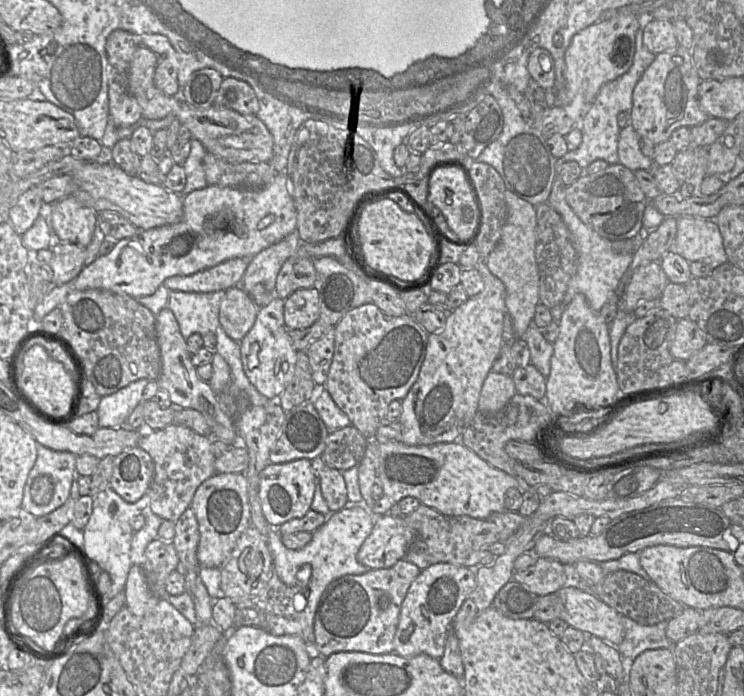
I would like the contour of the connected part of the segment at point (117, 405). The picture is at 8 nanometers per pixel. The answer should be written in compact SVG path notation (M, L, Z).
M140 379L119 389L115 393L102 396L97 409L100 428L117 428L125 425L129 415L143 402L142 395L149 380Z

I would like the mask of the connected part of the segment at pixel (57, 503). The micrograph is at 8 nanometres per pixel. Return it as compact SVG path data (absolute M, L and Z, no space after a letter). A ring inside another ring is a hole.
M37 443L37 459L27 477L21 509L35 517L45 516L65 504L70 498L70 489L76 472L77 456L69 452L59 452Z

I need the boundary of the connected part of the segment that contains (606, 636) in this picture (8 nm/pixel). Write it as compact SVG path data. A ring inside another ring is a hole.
M564 586L556 592L562 602L560 619L569 626L592 634L612 646L624 639L619 613L595 595L578 587Z

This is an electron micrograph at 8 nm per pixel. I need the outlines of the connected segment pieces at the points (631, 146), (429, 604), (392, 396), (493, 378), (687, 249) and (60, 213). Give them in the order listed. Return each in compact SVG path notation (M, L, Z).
M630 124L621 129L618 141L619 163L636 171L639 169L647 170L653 163L653 158L646 157L641 151L641 136Z
M441 562L421 570L411 583L401 605L399 622L393 640L394 652L402 657L427 654L439 660L444 654L452 622L476 585L475 574L465 566Z
M374 303L350 309L335 326L334 354L324 389L367 440L374 440L389 404L404 399L425 358L428 333L412 314L390 316Z
M490 371L481 388L478 410L483 413L497 413L516 393L511 376Z
M694 216L677 218L677 232L669 252L689 262L702 262L713 269L728 262L723 238L715 219Z
M68 196L53 204L52 226L63 243L72 243L86 248L97 227L97 212Z

